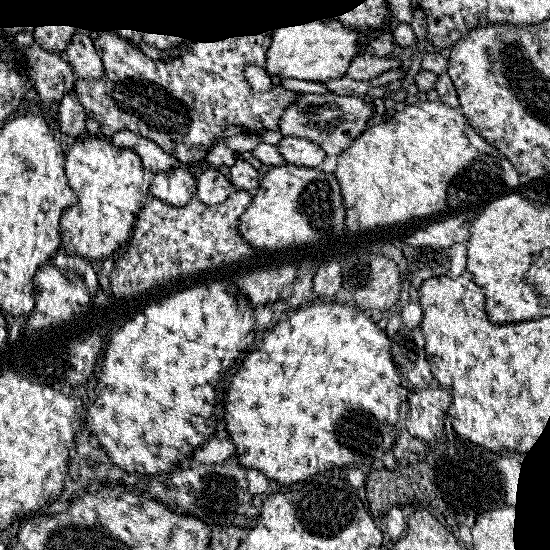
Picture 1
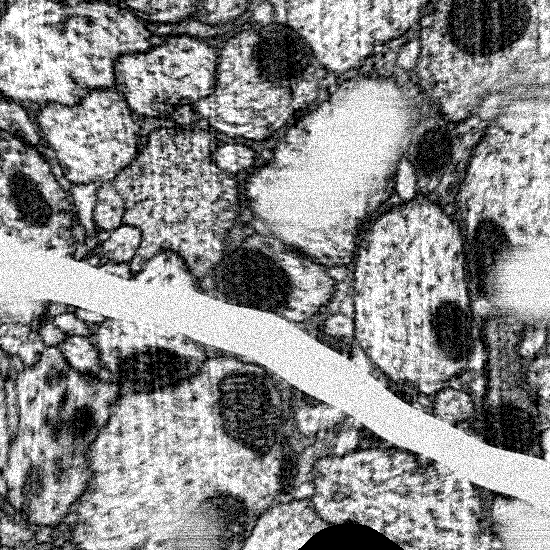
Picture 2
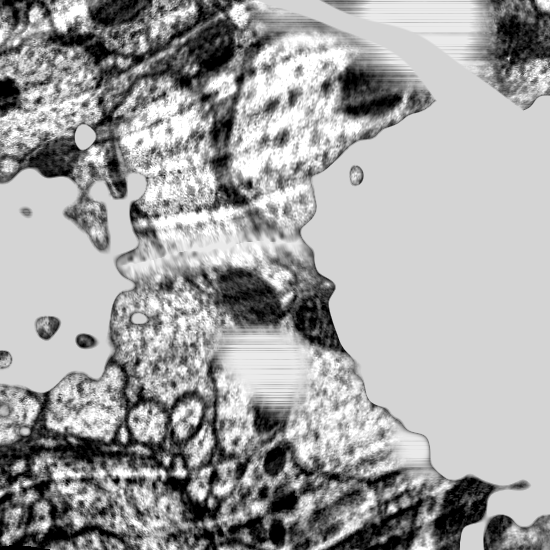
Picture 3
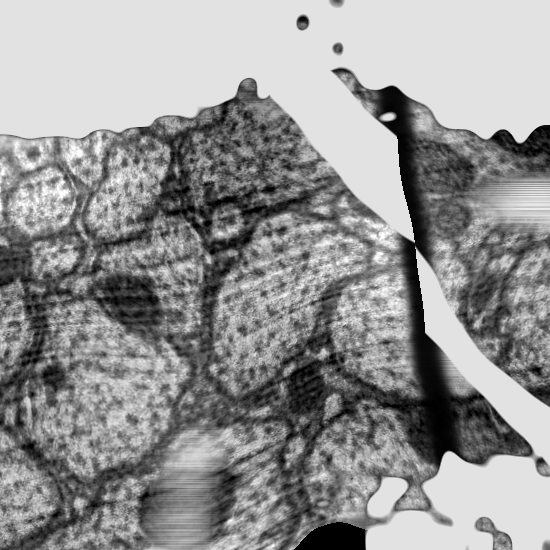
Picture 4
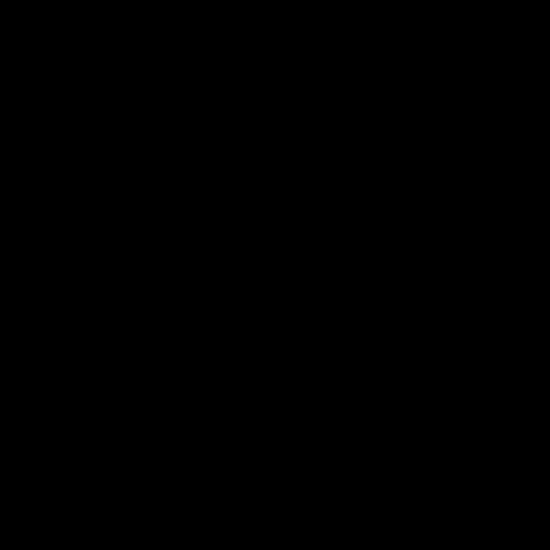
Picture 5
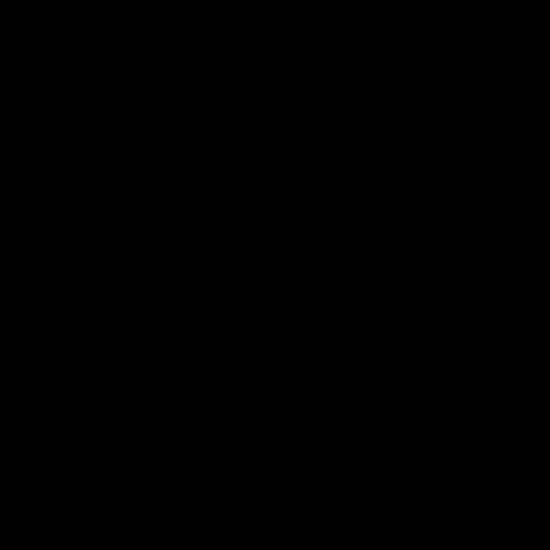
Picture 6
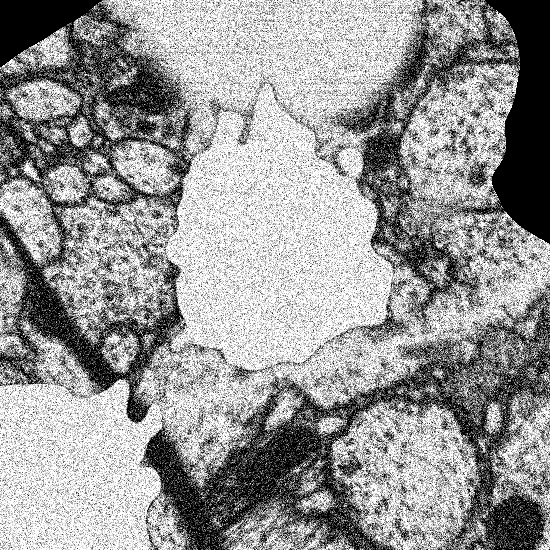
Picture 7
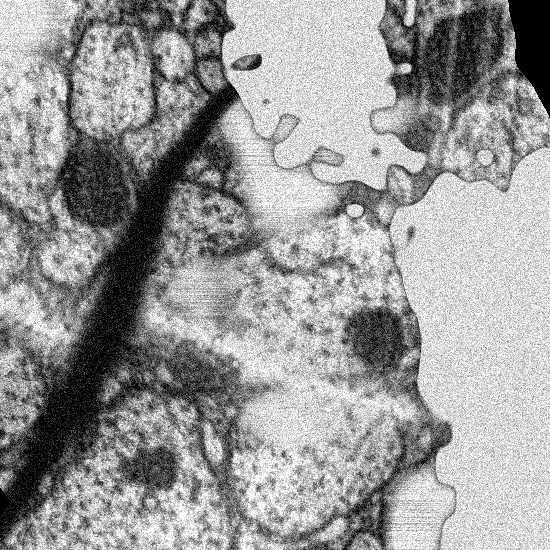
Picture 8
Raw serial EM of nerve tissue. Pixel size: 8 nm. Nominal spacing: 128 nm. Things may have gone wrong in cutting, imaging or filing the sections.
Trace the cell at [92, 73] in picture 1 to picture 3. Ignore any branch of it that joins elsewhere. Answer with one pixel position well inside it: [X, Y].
[42, 518]

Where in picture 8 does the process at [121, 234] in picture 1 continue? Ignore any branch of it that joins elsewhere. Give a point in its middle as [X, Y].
[112, 77]

